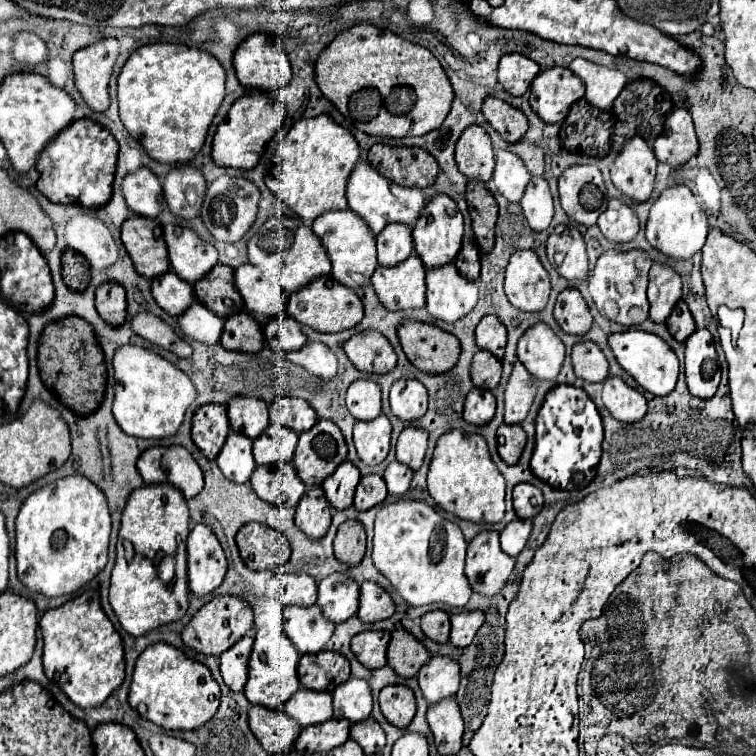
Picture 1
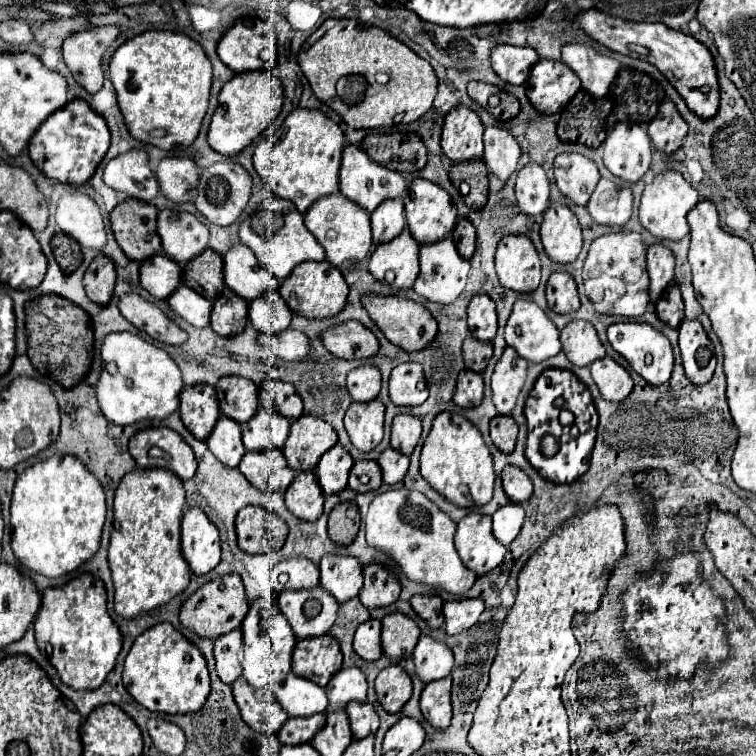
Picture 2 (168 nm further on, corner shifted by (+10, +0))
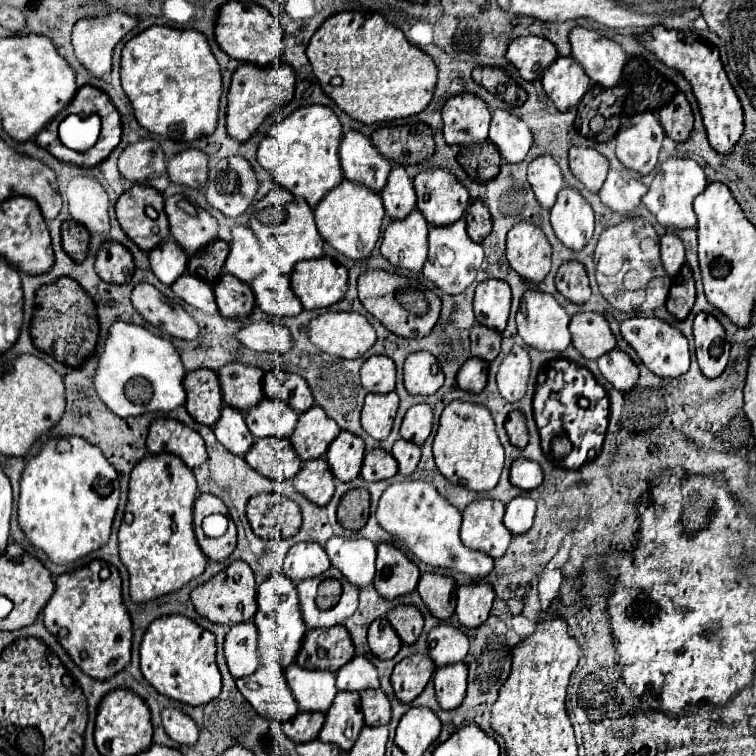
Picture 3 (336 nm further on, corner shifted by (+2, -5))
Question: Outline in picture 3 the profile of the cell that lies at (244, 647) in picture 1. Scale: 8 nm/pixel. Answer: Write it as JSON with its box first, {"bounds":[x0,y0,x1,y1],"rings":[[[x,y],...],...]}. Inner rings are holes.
{"bounds":[225,621,259,677],"rings":[[[253,621],[237,623],[229,629],[225,637],[225,659],[233,677],[253,675],[259,667],[259,651],[257,651],[257,627]]]}

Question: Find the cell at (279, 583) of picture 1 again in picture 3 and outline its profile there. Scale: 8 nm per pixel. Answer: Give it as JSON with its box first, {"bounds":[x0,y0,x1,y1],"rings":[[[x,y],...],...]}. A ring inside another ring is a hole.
{"bounds":[283,541,331,581],"rings":[[[313,541],[295,543],[287,551],[287,557],[285,557],[285,563],[283,563],[285,575],[293,581],[301,581],[301,579],[321,575],[329,567],[331,567],[331,561],[329,561],[325,549],[319,543],[313,543]]]}

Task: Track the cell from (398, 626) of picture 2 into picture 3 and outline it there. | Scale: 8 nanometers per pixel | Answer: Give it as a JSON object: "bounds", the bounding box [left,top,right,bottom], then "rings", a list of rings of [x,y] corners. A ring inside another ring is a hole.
{"bounds":[387,605,423,643],"rings":[[[397,605],[387,613],[387,621],[397,629],[403,643],[415,643],[423,629],[423,615],[415,605]]]}

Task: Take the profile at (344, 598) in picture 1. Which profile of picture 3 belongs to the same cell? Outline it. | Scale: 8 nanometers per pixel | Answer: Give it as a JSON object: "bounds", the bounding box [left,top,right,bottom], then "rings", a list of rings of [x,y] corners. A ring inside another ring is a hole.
{"bounds":[325,535,375,585],"rings":[[[333,535],[325,543],[325,551],[335,565],[353,585],[369,585],[375,575],[375,551],[369,539],[349,539]]]}

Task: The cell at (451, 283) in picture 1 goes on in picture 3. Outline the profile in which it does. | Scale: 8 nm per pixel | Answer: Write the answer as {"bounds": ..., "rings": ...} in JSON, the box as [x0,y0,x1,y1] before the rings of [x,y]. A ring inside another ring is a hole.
{"bounds":[423,219,483,293],"rings":[[[457,219],[449,225],[429,225],[429,257],[423,265],[423,275],[433,281],[445,293],[465,291],[477,277],[477,269],[483,263],[483,247],[467,235],[465,219]]]}

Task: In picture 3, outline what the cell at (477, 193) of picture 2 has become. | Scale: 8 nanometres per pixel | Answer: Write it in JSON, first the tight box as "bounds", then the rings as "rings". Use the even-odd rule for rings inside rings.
{"bounds":[457,141,501,181],"rings":[[[487,141],[485,145],[463,147],[459,151],[457,161],[463,165],[463,169],[469,173],[471,179],[489,181],[499,173],[501,155],[499,155],[497,147],[491,141]]]}

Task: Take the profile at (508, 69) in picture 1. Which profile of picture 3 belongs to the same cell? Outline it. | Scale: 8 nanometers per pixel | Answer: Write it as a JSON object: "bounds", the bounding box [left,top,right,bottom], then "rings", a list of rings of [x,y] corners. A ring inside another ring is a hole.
{"bounds":[507,37,559,81],"rings":[[[519,37],[509,43],[507,59],[527,81],[537,79],[559,57],[555,45],[543,37]]]}

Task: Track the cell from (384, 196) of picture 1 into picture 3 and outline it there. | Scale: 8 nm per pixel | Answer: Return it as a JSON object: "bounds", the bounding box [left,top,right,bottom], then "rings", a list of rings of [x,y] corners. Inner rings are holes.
{"bounds":[339,129,393,193],"rings":[[[349,129],[341,139],[339,157],[345,179],[363,183],[377,193],[385,187],[393,163],[375,149],[367,135]]]}

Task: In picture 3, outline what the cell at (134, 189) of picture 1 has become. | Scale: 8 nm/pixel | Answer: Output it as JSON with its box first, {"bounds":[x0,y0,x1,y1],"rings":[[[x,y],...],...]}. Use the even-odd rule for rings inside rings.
{"bounds":[119,139,169,191],"rings":[[[139,139],[119,155],[119,171],[125,179],[165,191],[169,185],[163,149],[153,139]]]}

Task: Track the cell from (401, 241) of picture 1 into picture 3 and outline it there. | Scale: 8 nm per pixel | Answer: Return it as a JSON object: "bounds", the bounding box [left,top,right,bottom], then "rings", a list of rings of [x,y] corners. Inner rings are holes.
{"bounds":[381,165,415,219],"rings":[[[395,165],[389,173],[387,185],[381,191],[383,205],[391,219],[405,219],[415,207],[415,191],[413,183],[407,177],[403,165]]]}

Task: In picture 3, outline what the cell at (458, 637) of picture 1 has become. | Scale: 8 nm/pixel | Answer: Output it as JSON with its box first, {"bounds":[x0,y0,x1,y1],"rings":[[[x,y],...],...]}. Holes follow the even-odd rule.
{"bounds":[455,581,495,629],"rings":[[[487,581],[461,585],[457,589],[457,609],[455,609],[461,625],[469,629],[479,627],[489,617],[493,597],[495,597],[495,591]]]}

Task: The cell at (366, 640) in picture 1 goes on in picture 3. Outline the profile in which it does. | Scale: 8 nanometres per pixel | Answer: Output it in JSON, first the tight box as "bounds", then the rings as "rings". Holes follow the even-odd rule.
{"bounds":[369,617,403,659],"rings":[[[379,617],[369,625],[369,647],[375,653],[375,657],[393,659],[397,655],[397,651],[401,649],[401,645],[403,643],[401,643],[397,631],[389,625],[389,621],[385,617]]]}

